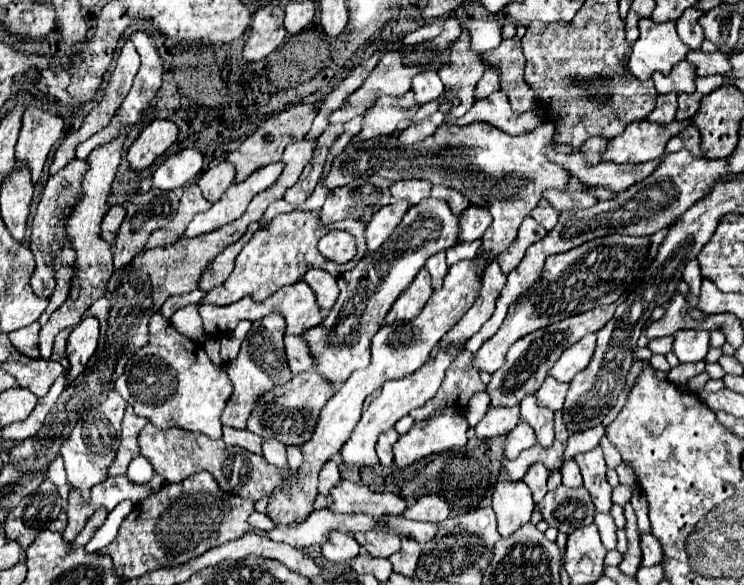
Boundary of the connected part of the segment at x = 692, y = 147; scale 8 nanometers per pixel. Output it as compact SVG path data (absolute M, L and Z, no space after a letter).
M689 124L689 126L683 130L683 134L675 136L675 138L667 144L667 152L677 152L677 150L681 150L681 148L689 150L693 156L699 156L699 158L703 156L703 152L701 152L701 132L697 130L697 126Z

